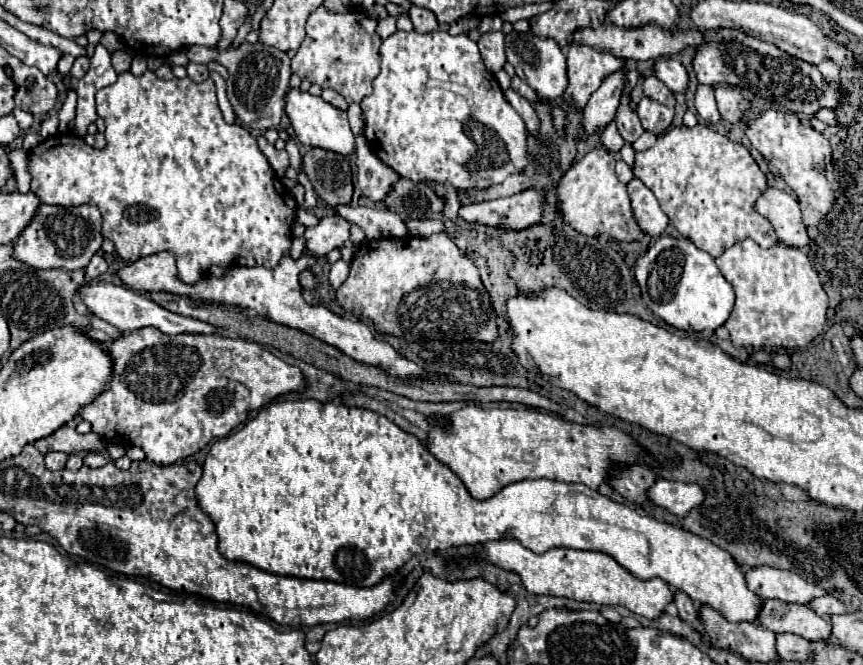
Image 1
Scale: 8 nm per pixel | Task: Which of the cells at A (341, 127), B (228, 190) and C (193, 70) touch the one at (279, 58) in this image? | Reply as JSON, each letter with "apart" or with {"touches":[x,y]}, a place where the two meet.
{"A":{"touches":[284,103]},"B":{"touches":[245,127]},"C":{"touches":[198,63]}}

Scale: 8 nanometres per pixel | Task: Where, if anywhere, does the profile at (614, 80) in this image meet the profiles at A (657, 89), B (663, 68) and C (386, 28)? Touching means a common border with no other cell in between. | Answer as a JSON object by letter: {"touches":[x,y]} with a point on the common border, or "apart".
{"A":"apart","B":"apart","C":"apart"}

